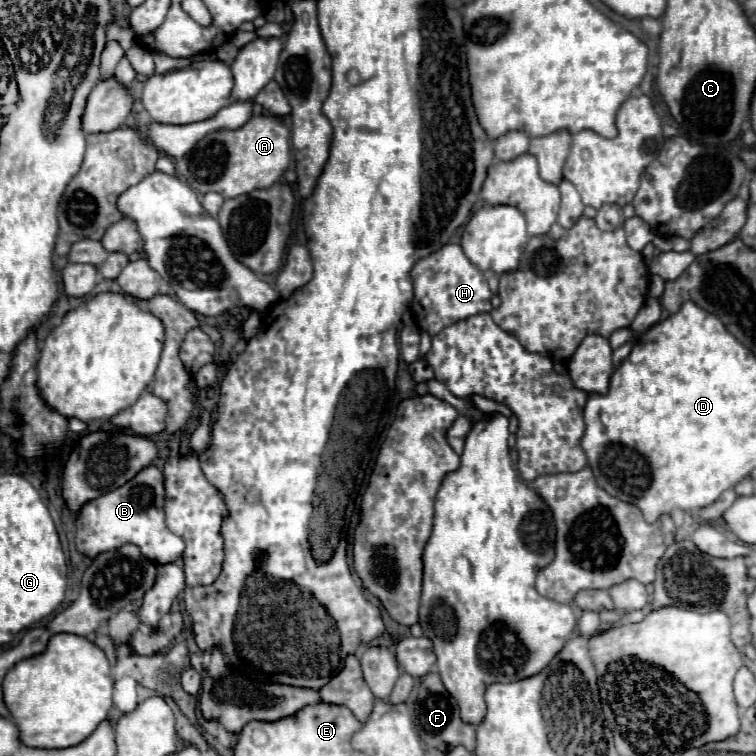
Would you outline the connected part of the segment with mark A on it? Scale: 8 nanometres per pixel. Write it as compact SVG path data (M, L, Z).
M252 117L248 125L236 131L214 131L204 137L190 153L176 159L176 173L198 193L220 193L222 197L238 197L254 189L266 189L276 183L290 163L290 131L278 117Z

